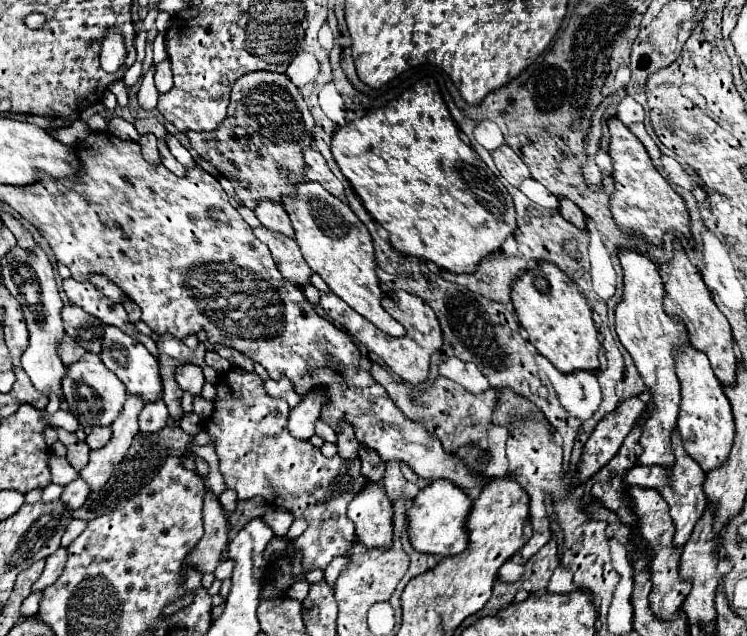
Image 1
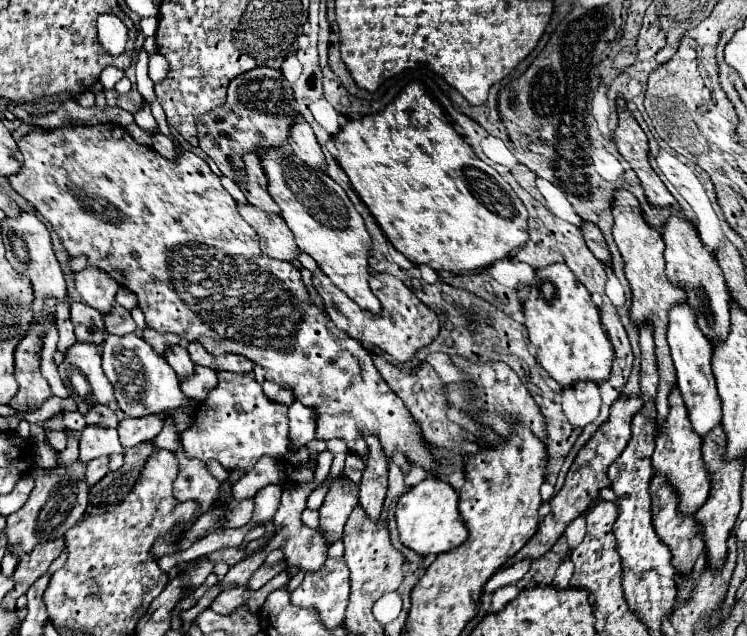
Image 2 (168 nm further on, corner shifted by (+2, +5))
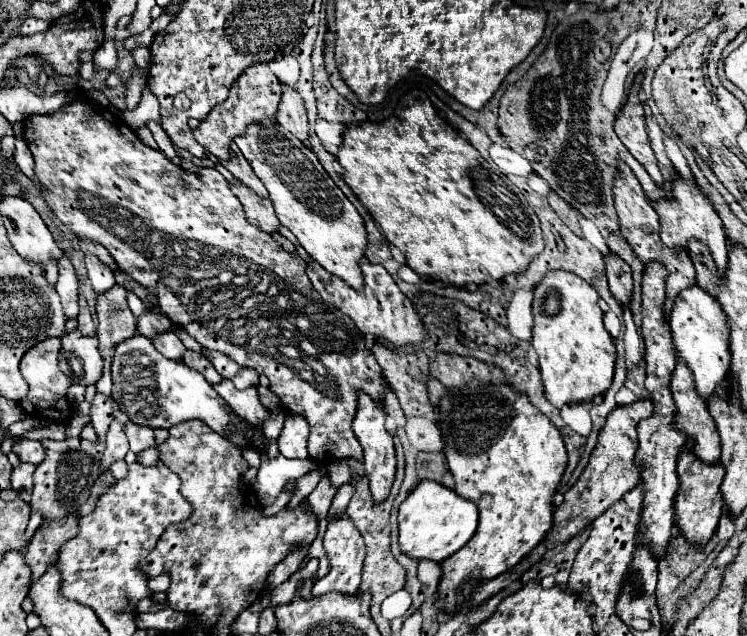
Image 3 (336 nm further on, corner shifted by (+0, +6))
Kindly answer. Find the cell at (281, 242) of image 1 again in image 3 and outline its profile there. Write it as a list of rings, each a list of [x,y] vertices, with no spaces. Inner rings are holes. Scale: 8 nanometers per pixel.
[[[240,181],[232,183],[230,189],[238,197],[238,201],[242,203],[244,213],[246,213],[246,217],[248,217],[248,221],[252,225],[260,227],[266,233],[276,233],[278,231],[280,221],[278,221],[278,217],[274,213],[274,207],[272,207],[270,199],[258,197],[252,189],[244,187],[244,183],[240,183]]]

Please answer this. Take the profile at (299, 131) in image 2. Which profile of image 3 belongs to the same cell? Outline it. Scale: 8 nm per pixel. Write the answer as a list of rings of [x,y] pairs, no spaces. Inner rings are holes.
[[[282,85],[282,99],[276,113],[278,123],[288,129],[292,135],[296,135],[302,143],[308,141],[308,117],[304,109],[304,101],[300,93],[294,87]]]

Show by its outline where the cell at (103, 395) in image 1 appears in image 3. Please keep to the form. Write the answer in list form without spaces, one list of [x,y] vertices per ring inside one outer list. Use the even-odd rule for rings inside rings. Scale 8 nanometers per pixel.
[[[78,329],[62,337],[60,369],[70,375],[74,383],[92,385],[102,377],[102,357],[96,337],[84,337]]]

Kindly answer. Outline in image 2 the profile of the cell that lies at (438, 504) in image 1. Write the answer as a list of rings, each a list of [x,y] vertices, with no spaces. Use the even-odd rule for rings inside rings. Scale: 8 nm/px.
[[[426,478],[398,498],[396,524],[400,532],[400,542],[422,556],[454,550],[468,538],[466,526],[458,514],[458,494],[450,484],[438,478]]]

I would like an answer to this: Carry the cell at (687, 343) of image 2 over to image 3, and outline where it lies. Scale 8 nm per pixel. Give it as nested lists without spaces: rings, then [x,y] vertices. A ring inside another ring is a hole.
[[[692,285],[680,291],[674,299],[670,327],[674,335],[676,355],[688,363],[700,397],[710,399],[718,383],[728,373],[728,319],[724,319],[724,309],[702,287]]]

